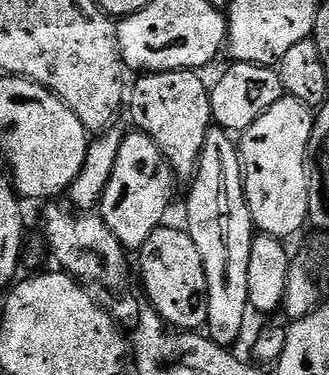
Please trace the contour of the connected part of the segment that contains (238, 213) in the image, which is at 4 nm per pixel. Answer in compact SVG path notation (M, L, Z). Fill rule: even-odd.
M213 127L205 135L190 185L185 228L193 243L197 243L201 263L205 267L209 303L205 333L218 345L231 347L242 335L243 324L249 314L249 251L253 226L243 190L239 150L226 129Z

